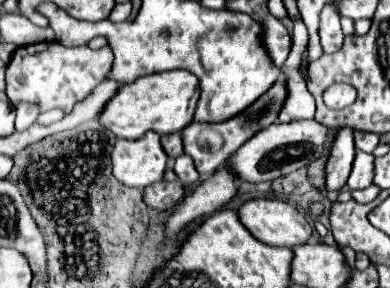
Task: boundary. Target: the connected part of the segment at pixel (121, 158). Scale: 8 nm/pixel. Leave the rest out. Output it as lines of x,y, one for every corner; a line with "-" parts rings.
146,132
138,140
118,140
112,152
114,176
132,188
146,188
160,182
166,172
168,156
156,132

